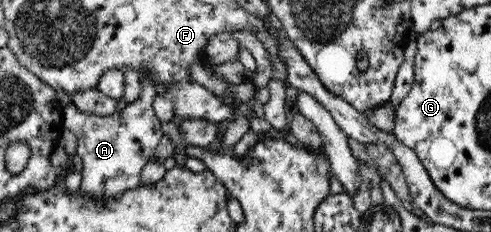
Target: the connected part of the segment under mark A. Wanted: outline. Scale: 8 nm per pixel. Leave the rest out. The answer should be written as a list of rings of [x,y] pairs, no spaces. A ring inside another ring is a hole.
[[[146,81],[141,82],[141,98],[120,113],[89,115],[77,110],[73,104],[65,107],[63,127],[69,128],[77,136],[77,154],[83,160],[83,183],[79,190],[106,198],[140,184],[141,171],[154,157],[163,136],[161,120],[153,109],[153,99],[157,97],[155,87]]]

